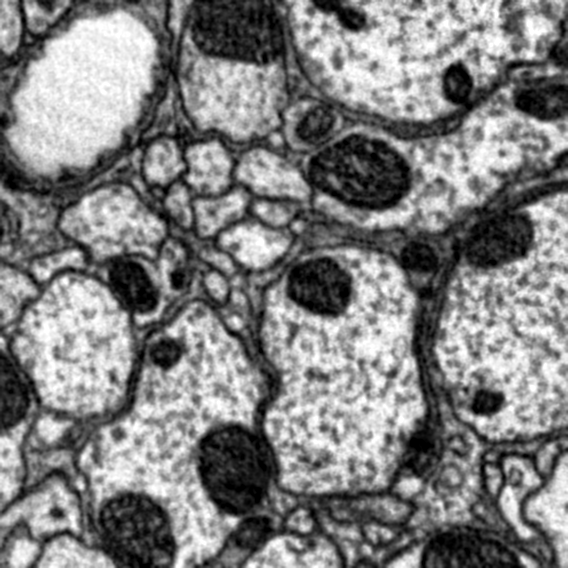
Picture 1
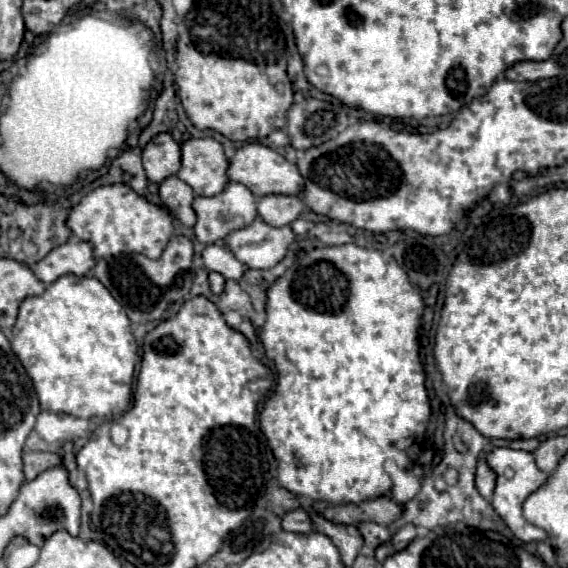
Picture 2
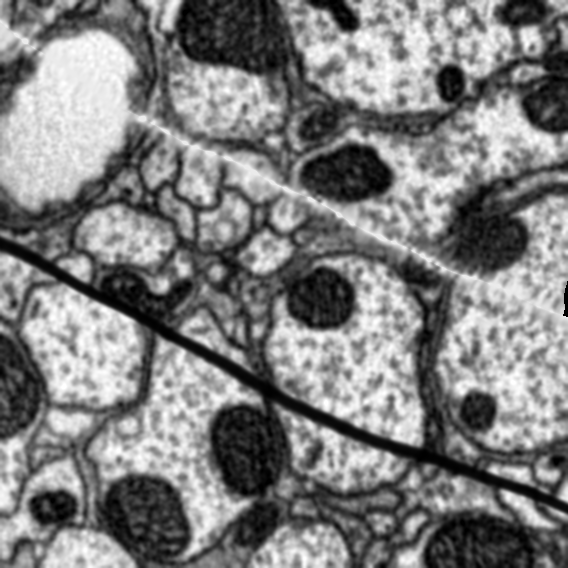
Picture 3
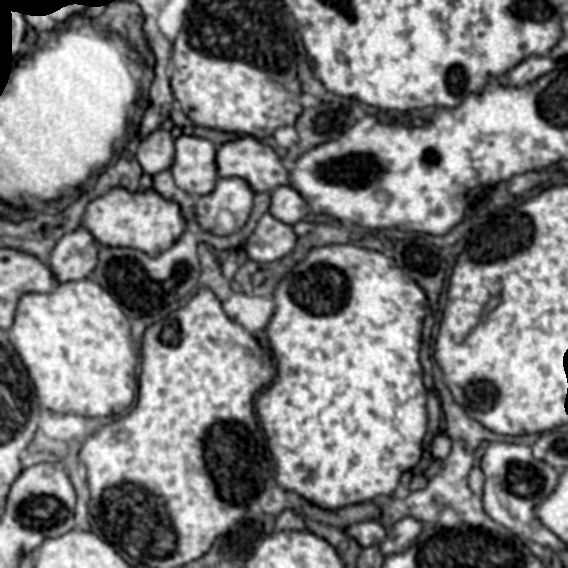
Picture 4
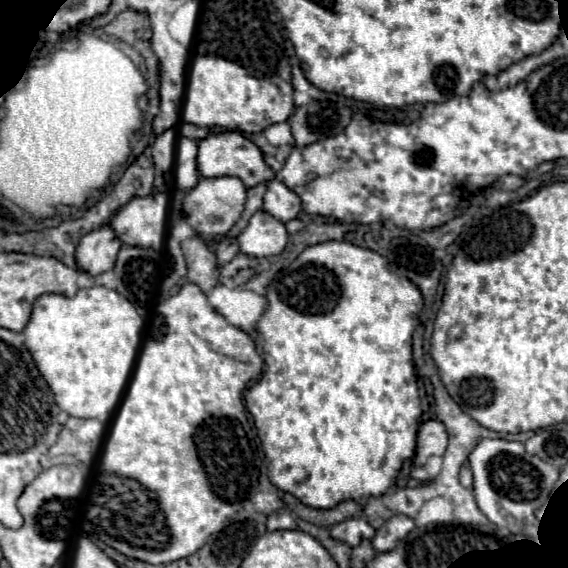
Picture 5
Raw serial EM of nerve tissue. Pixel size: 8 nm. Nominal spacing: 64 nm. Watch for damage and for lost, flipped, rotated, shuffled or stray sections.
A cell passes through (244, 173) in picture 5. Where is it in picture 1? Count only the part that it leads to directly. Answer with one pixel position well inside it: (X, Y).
(270, 176)

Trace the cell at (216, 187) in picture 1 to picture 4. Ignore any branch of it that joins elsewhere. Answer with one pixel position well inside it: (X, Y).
(195, 171)

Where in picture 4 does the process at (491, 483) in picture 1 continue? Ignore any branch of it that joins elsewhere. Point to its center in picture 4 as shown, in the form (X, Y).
(476, 482)

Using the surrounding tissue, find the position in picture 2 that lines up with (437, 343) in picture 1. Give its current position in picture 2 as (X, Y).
(437, 343)

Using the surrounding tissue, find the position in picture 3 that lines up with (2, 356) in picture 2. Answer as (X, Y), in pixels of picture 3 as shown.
(9, 351)

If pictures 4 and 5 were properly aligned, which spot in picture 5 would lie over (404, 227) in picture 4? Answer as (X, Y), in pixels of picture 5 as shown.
(397, 226)

